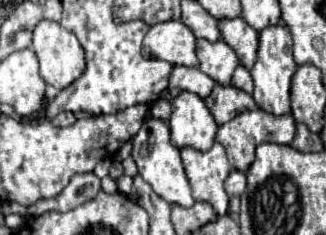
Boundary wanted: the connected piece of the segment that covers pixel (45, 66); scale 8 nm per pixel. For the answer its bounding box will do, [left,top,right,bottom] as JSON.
[32,19,84,89]

